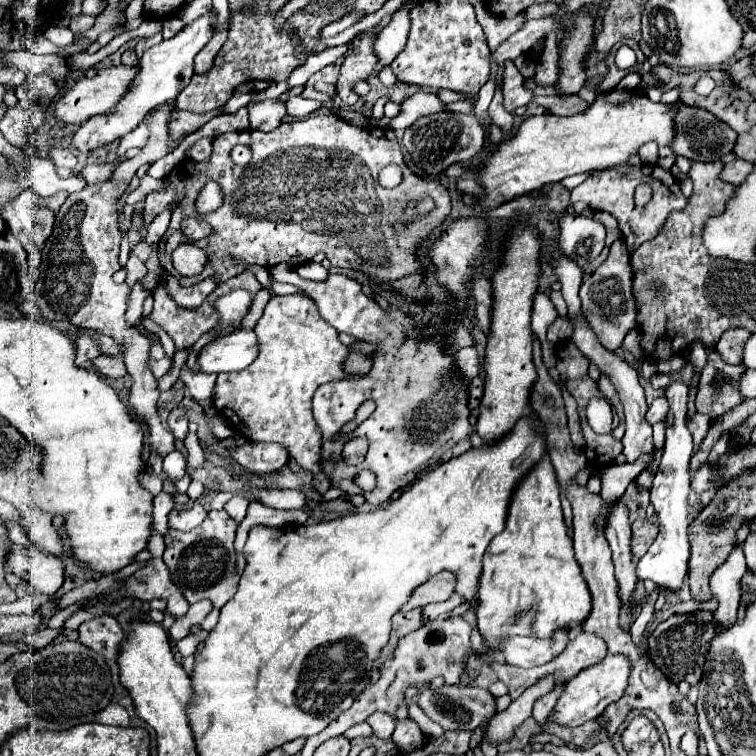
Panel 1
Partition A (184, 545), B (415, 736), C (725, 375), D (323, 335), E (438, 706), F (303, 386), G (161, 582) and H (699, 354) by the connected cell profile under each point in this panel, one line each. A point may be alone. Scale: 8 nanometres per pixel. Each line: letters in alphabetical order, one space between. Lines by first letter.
A
B
C
D F
E
G
H

